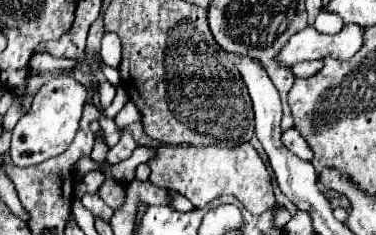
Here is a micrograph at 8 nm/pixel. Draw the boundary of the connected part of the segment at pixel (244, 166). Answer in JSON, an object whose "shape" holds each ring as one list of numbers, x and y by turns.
{"shape":[[239,144,233,148,221,148,221,146,155,146,155,156,147,162,151,176,149,180,159,188,171,188,181,192,191,200,195,208,207,206,213,198,223,194,233,194,237,200,251,212,251,214,263,214,263,210,269,210,275,206,275,196,271,188,271,176,257,154,257,150,251,144]]}

